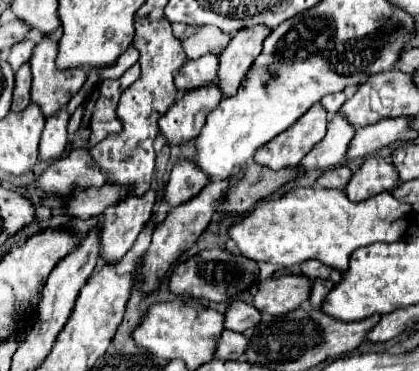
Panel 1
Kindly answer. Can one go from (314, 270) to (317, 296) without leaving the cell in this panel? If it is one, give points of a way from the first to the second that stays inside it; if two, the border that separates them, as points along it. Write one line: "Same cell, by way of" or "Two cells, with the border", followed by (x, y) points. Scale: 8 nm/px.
Two cells, with the border (313, 281), (317, 279), (331, 280), (335, 285)

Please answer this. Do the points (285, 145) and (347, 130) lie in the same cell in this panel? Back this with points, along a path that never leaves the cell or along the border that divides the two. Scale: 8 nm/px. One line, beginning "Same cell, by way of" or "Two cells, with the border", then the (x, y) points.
Two cells, with the border (298, 168), (304, 156), (309, 154), (312, 148), (319, 144), (320, 140), (326, 135), (327, 123), (330, 118)

